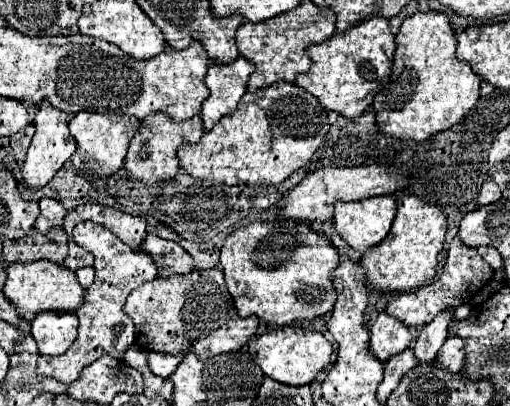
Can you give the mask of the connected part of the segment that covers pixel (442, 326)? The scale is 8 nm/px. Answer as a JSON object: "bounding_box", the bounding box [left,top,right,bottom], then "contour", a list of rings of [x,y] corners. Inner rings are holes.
{"bounding_box":[413,310,453,362],"contour":[[[453,310],[441,312],[431,324],[427,324],[421,330],[421,334],[417,338],[417,344],[413,348],[419,362],[433,362],[435,360],[439,348],[447,340],[447,324],[449,324],[451,316],[453,316]]]}

